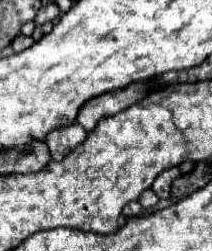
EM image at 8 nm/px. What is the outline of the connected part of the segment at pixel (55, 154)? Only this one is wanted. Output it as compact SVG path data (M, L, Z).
M74 123L68 129L58 129L50 133L46 139L46 145L50 149L52 159L60 159L66 153L70 153L76 145L80 145L84 139L86 139L86 131L78 123Z

